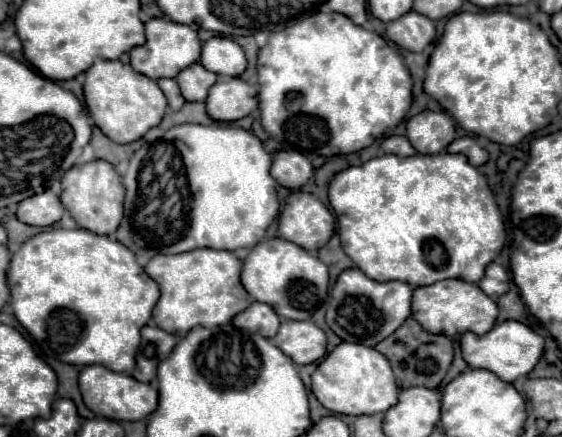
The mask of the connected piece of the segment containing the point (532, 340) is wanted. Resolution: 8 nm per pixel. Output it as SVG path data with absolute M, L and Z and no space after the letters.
M504 321L494 325L486 335L464 333L460 339L460 349L468 365L476 369L490 369L494 375L502 377L502 381L512 383L520 375L528 375L534 369L544 351L544 339L520 321Z

